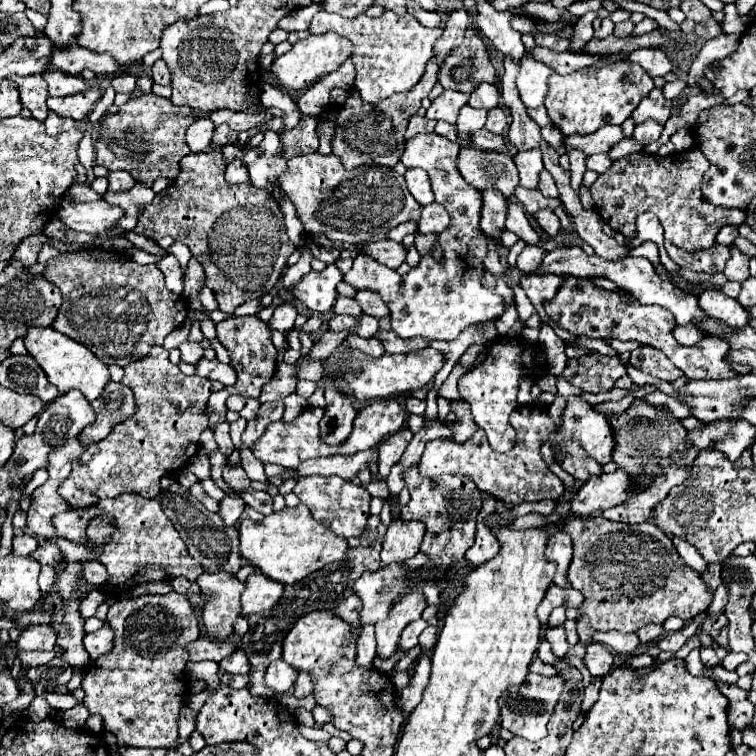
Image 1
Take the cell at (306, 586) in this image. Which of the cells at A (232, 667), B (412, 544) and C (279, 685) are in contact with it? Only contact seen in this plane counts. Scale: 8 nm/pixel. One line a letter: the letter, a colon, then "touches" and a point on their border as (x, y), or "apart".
A: touches (246, 656)
B: touches (379, 554)
C: touches (264, 680)

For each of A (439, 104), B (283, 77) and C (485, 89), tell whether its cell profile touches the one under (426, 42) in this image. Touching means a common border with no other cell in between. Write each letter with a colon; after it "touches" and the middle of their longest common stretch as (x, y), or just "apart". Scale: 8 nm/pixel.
A: apart
B: touches (340, 35)
C: apart

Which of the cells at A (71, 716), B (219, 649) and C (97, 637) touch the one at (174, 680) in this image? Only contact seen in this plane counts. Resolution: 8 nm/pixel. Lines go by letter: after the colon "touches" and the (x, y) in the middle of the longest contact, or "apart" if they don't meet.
A: touches (86, 708)
B: touches (188, 644)
C: touches (112, 641)

